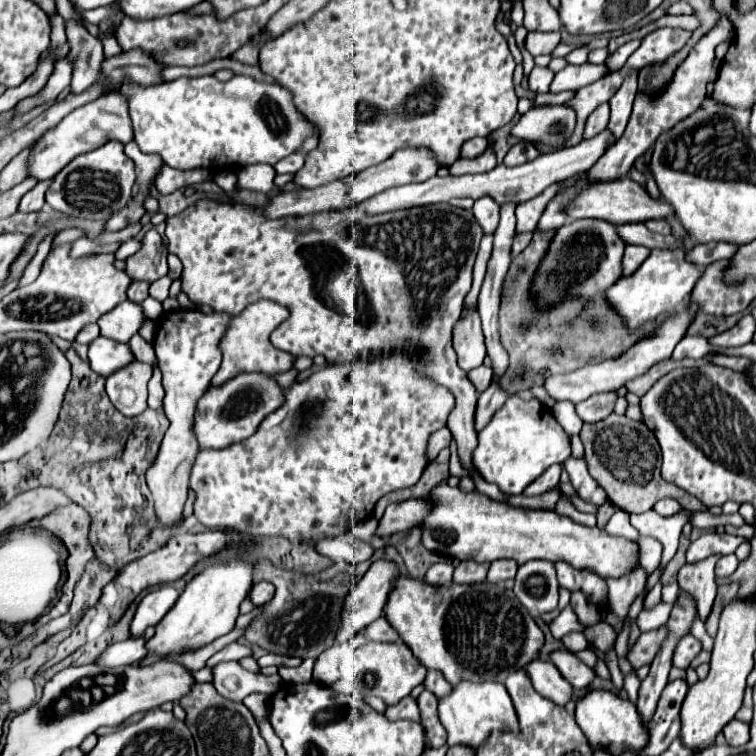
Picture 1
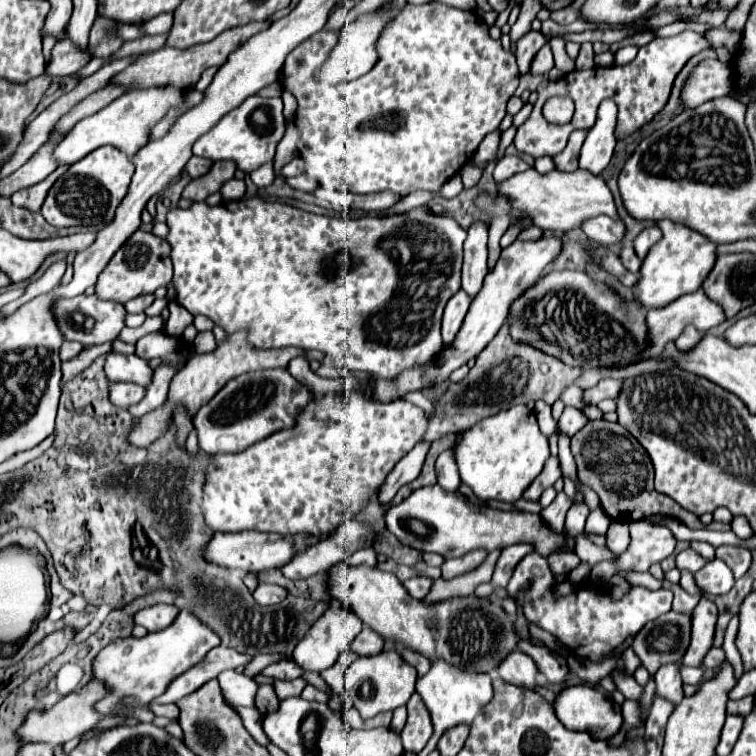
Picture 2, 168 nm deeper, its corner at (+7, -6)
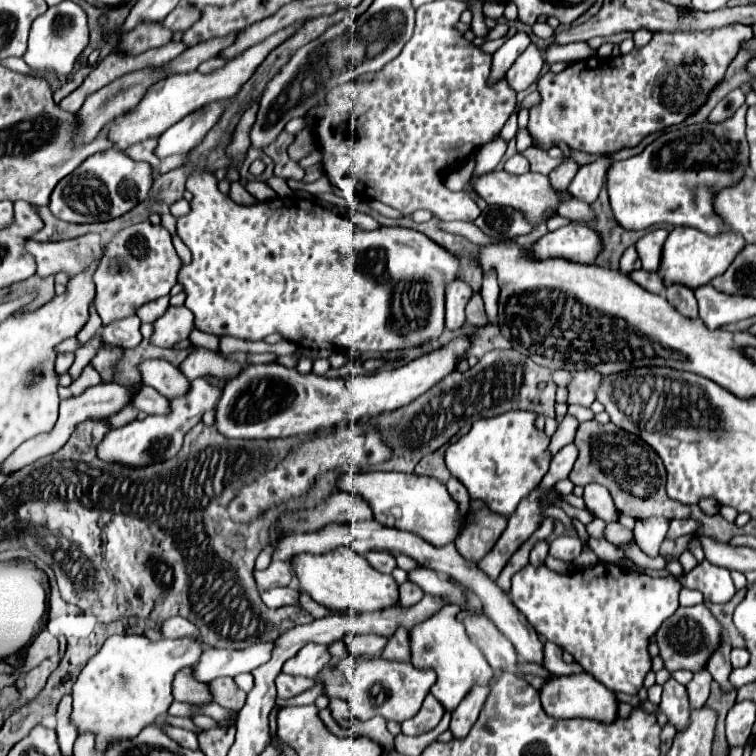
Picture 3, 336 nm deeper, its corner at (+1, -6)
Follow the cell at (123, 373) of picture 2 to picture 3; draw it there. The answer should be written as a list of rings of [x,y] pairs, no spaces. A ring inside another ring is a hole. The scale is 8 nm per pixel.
[[[148,359],[140,365],[140,371],[142,381],[168,399],[180,397],[182,393],[186,393],[186,389],[190,389],[190,381],[184,377],[184,373],[168,361]]]

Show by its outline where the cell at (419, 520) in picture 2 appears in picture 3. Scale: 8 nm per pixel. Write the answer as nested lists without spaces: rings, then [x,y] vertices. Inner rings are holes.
[[[366,471],[366,473],[342,473],[336,487],[356,493],[374,511],[374,519],[386,527],[412,531],[432,545],[446,545],[454,541],[464,525],[464,517],[458,515],[458,503],[450,497],[444,483],[428,475],[398,473],[398,471]]]

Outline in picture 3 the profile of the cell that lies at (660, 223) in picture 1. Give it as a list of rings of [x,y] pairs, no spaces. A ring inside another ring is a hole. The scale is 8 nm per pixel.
[[[654,229],[636,241],[642,269],[658,271],[658,261],[662,261],[662,245],[664,245],[666,237],[668,237],[666,229]]]

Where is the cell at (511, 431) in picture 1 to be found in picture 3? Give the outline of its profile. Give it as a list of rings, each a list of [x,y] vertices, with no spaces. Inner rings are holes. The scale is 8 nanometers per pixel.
[[[510,411],[480,419],[446,449],[446,467],[452,477],[466,485],[470,499],[482,501],[490,511],[504,517],[510,517],[518,503],[540,485],[550,465],[550,439],[534,427],[534,419],[536,415],[530,411]]]

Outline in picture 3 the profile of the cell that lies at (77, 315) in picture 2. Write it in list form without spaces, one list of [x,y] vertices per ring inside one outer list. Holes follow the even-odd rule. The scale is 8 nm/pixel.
[[[132,315],[132,317],[126,317],[122,321],[114,321],[106,327],[102,327],[100,335],[106,343],[116,345],[116,347],[124,347],[124,349],[138,347],[142,341],[140,319],[138,319],[138,315]]]

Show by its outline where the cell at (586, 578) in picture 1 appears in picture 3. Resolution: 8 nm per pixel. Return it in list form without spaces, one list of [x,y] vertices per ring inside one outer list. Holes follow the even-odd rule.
[[[562,535],[550,543],[550,555],[556,559],[562,559],[562,561],[568,561],[568,563],[574,561],[580,551],[582,551],[582,541],[576,535],[574,537]]]

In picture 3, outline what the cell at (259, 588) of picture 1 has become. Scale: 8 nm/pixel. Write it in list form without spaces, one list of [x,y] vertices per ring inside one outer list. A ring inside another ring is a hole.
[[[292,585],[288,587],[276,587],[276,589],[268,589],[264,593],[260,593],[262,601],[270,607],[270,609],[278,609],[278,607],[286,607],[286,605],[294,605],[298,603],[300,591]]]

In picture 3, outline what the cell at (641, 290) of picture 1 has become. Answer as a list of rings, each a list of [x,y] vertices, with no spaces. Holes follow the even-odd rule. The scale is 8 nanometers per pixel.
[[[676,227],[664,243],[660,275],[664,277],[666,285],[684,283],[684,285],[696,289],[700,285],[706,285],[712,277],[718,277],[720,273],[724,273],[744,245],[746,245],[746,241],[734,231],[726,231],[726,233],[722,233],[722,237],[710,237],[698,229]]]

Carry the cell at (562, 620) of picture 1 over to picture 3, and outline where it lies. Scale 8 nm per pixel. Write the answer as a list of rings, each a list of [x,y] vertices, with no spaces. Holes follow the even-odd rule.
[[[596,563],[592,567],[560,575],[550,571],[546,565],[526,565],[512,577],[510,599],[528,619],[528,623],[538,631],[540,637],[568,651],[584,671],[592,673],[600,683],[604,683],[614,693],[636,695],[648,671],[652,671],[652,657],[648,653],[650,637],[654,637],[658,625],[666,617],[674,615],[678,609],[678,593],[682,585],[674,575],[650,577],[622,569],[614,563]]]

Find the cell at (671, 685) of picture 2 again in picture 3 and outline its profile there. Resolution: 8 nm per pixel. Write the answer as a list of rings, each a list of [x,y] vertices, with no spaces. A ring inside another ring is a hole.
[[[668,679],[664,683],[664,693],[660,701],[660,709],[666,713],[668,721],[678,729],[686,729],[688,717],[690,717],[690,707],[688,707],[688,693],[686,687],[680,685],[674,679]]]

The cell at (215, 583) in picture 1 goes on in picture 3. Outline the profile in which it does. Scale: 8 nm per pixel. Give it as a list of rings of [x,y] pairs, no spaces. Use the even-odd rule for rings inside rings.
[[[114,635],[108,637],[102,649],[86,663],[86,667],[80,671],[74,687],[72,687],[72,715],[70,721],[76,725],[78,735],[90,731],[96,735],[96,749],[102,751],[108,743],[122,741],[126,737],[136,737],[146,725],[154,723],[156,719],[164,717],[172,697],[172,679],[176,671],[182,667],[192,667],[198,663],[202,649],[200,639],[160,639],[158,643],[148,641],[144,635]]]

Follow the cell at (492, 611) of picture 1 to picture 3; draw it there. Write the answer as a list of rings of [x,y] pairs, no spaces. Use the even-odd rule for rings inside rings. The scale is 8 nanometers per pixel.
[[[338,547],[324,555],[298,555],[290,559],[294,569],[294,587],[308,593],[316,603],[332,609],[332,611],[380,611],[386,607],[394,607],[398,601],[398,585],[390,575],[382,575],[370,567],[370,563],[354,553],[352,549]]]

